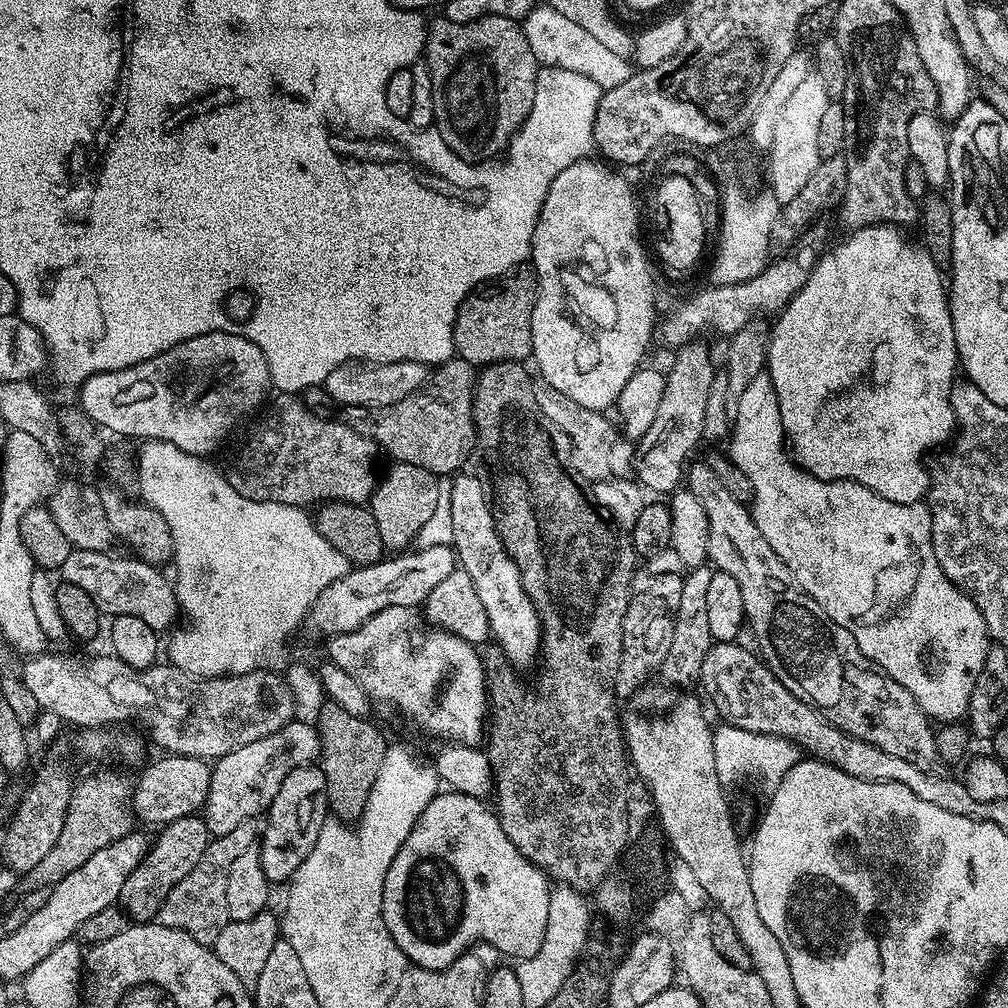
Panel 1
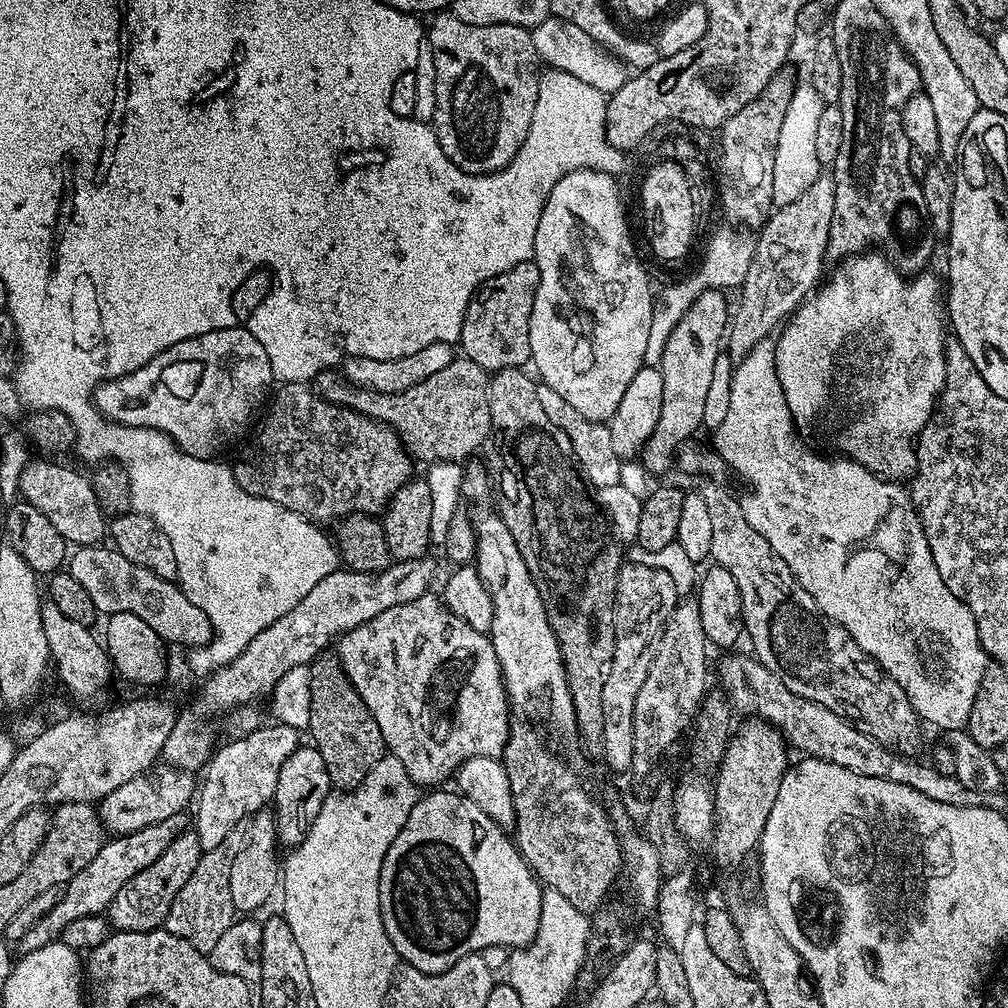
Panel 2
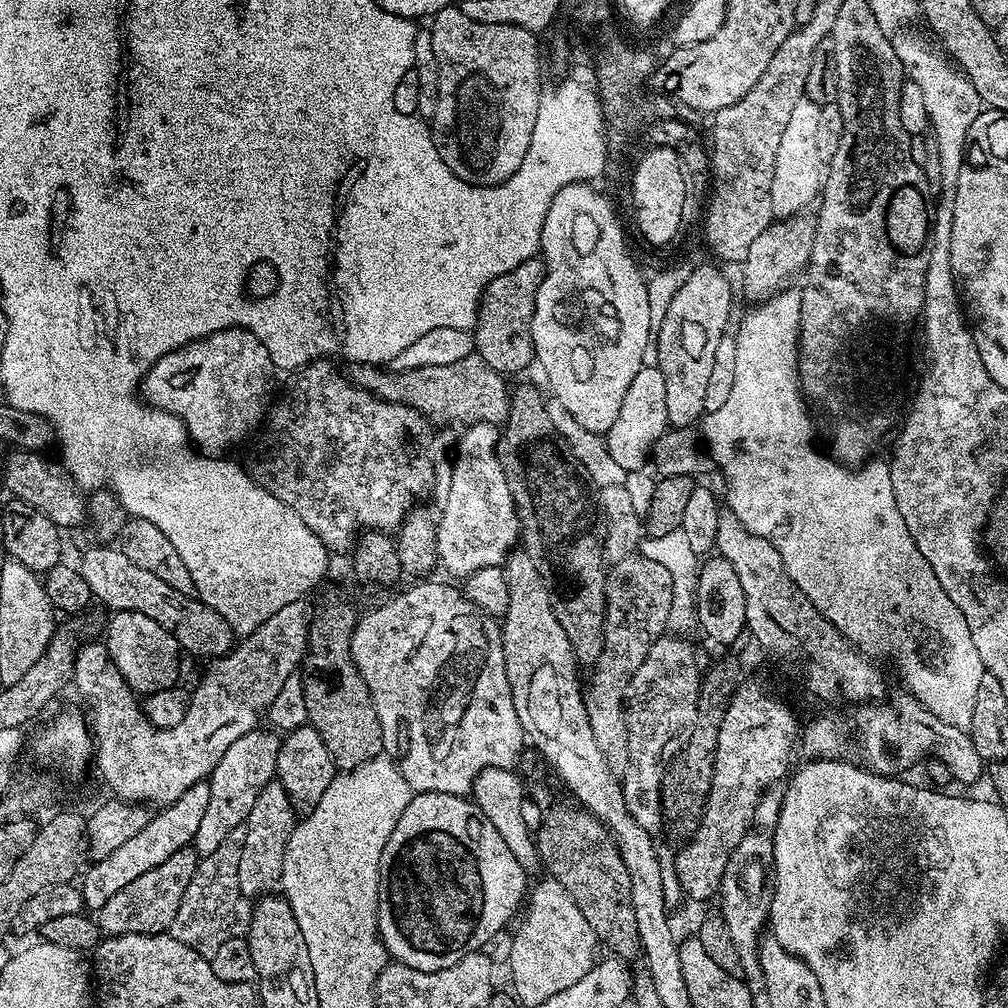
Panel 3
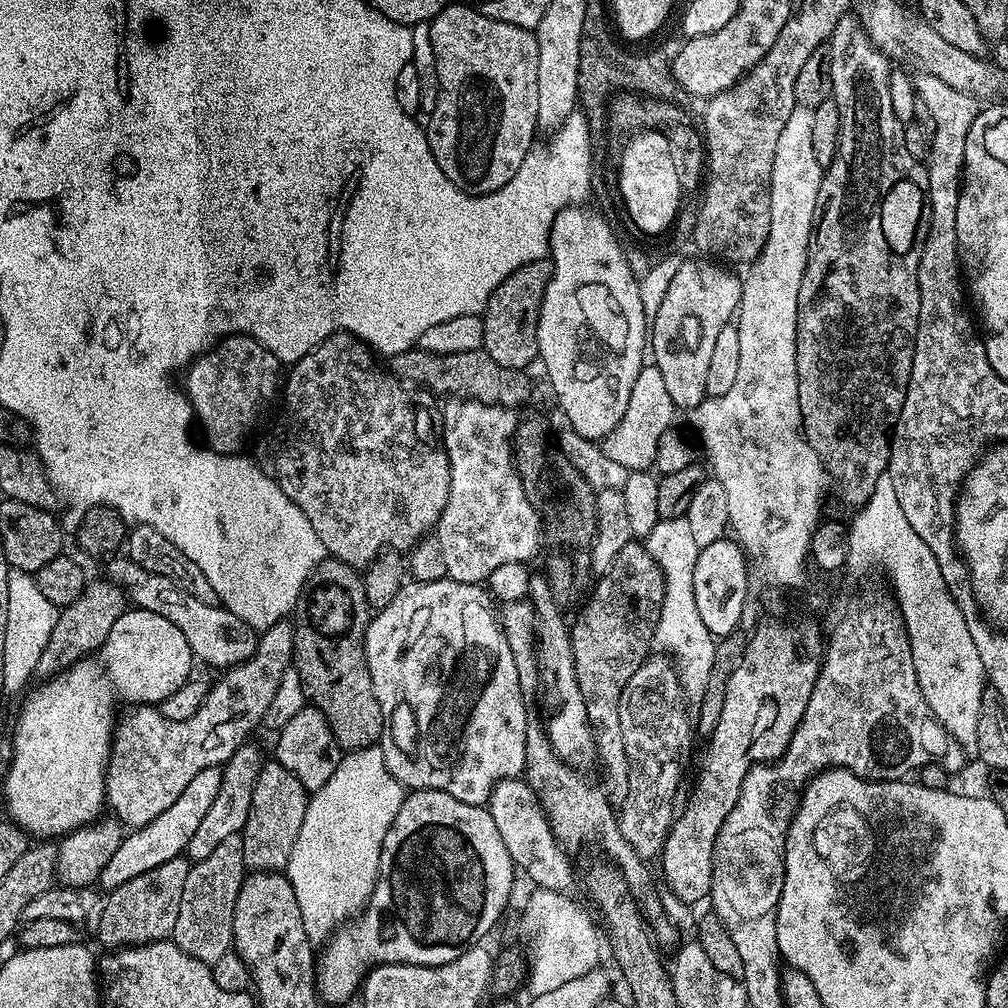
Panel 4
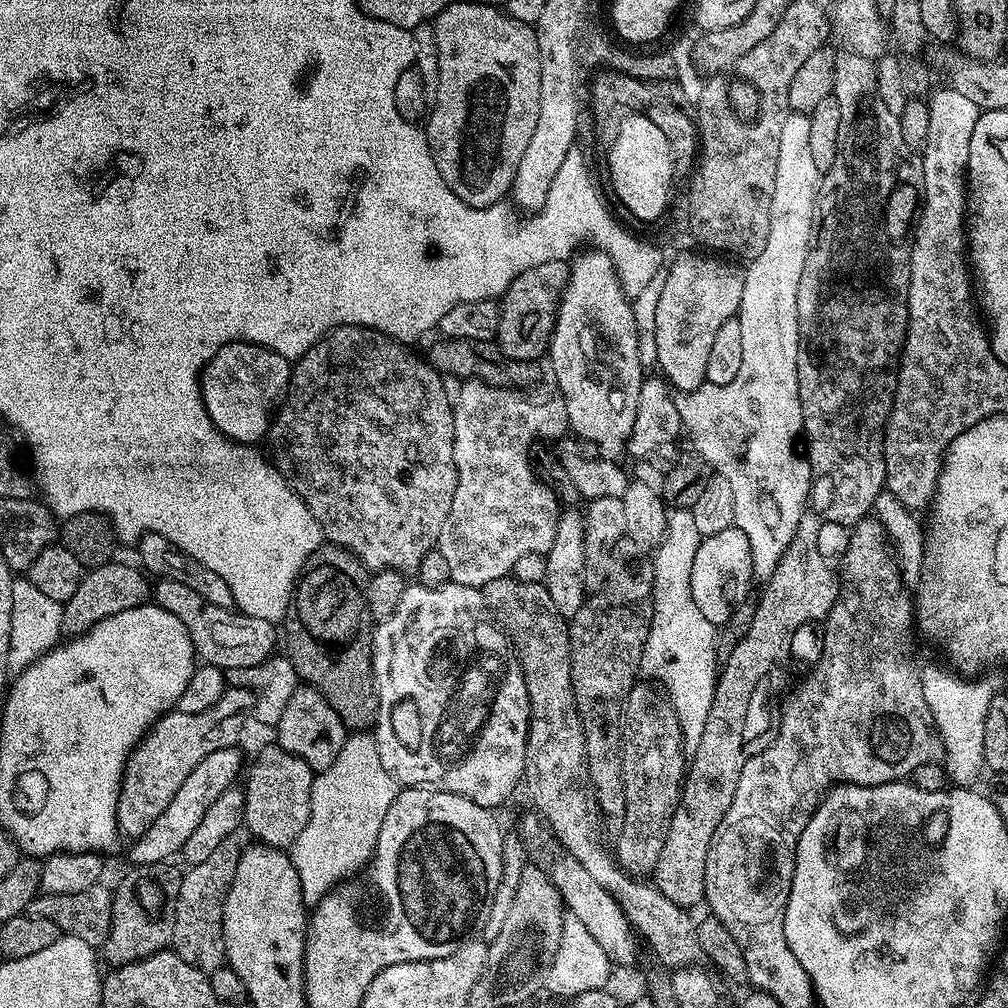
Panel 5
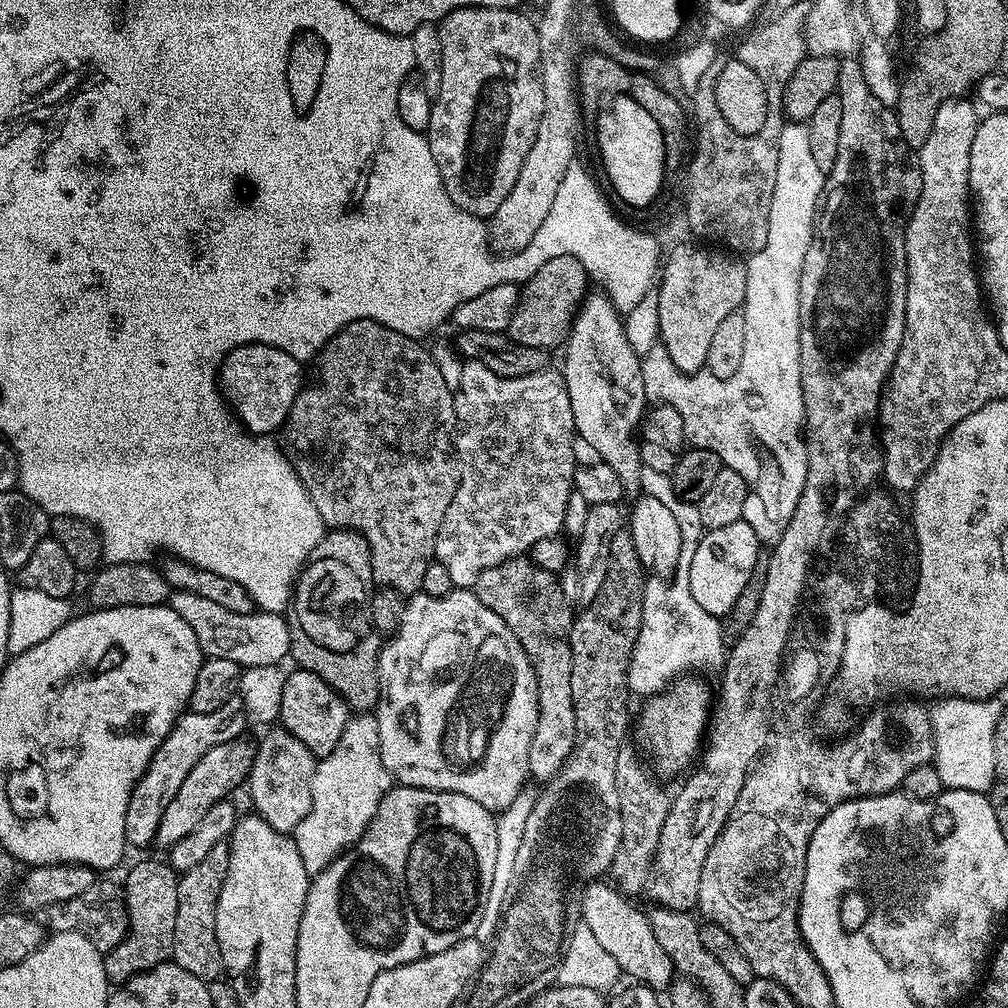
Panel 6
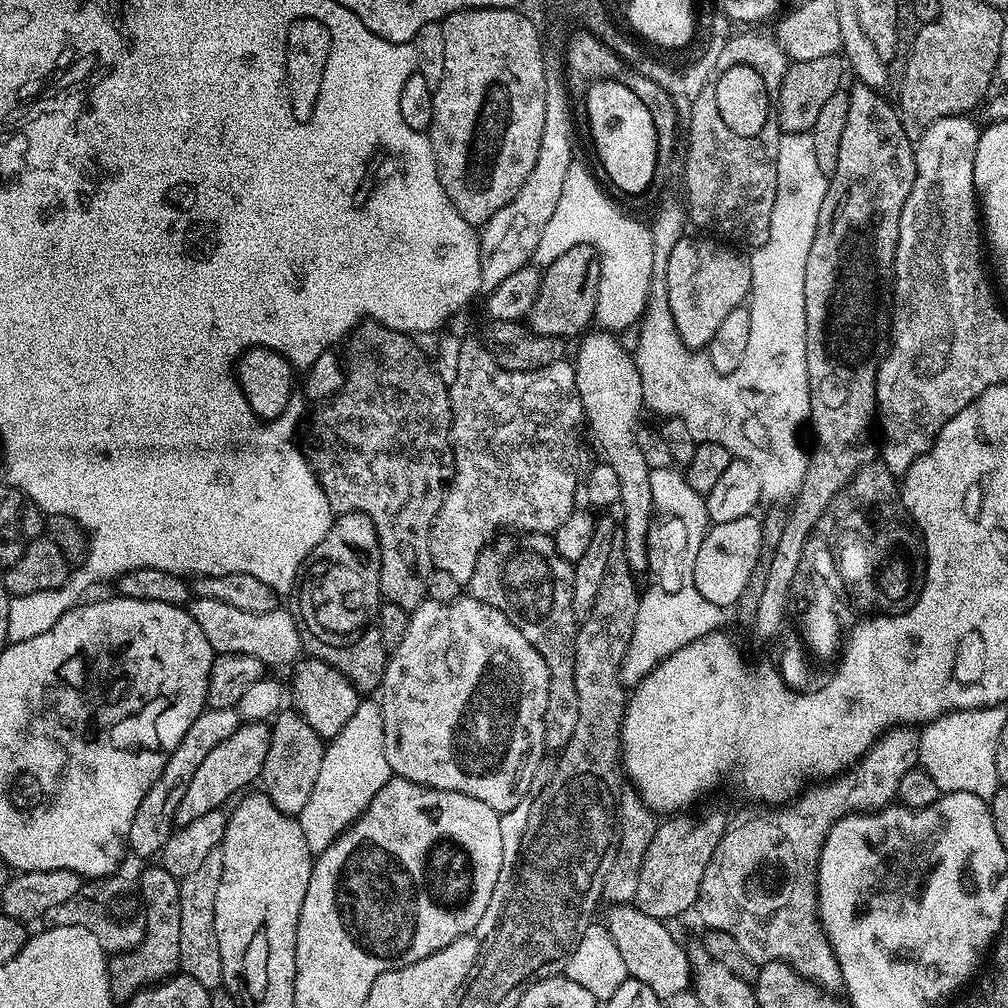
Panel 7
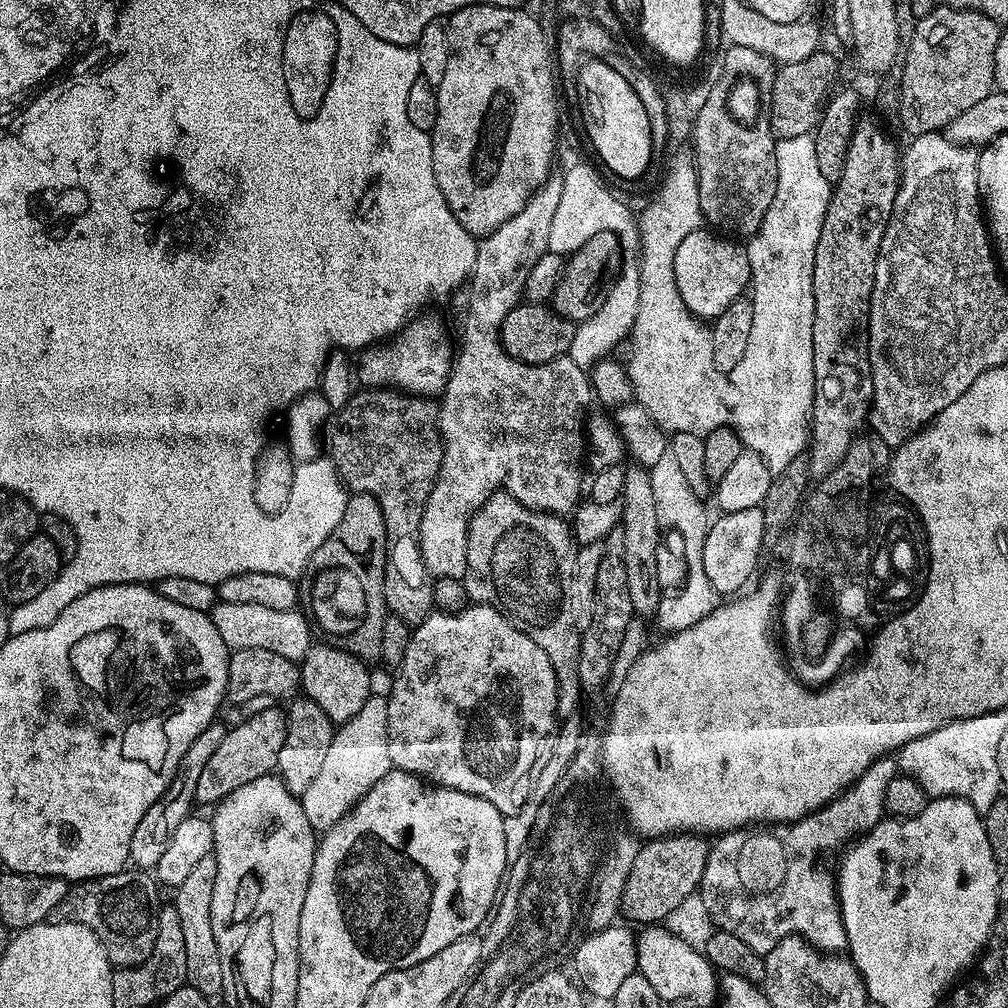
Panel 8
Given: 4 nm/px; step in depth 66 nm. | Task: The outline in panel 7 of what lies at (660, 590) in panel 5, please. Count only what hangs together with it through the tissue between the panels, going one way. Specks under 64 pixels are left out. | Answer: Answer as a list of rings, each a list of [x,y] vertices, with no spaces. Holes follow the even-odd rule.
[[[688,586],[679,593],[681,604],[664,604],[661,608],[640,607],[638,618],[634,618],[634,634],[628,643],[628,653],[620,671],[621,680],[632,686],[639,684],[642,677],[651,668],[655,668],[668,653],[693,643],[699,636],[717,631],[725,623],[720,616],[708,616],[708,620],[700,616],[700,620],[696,620],[696,612],[704,608],[704,604],[696,604],[696,596],[700,592],[699,587]]]

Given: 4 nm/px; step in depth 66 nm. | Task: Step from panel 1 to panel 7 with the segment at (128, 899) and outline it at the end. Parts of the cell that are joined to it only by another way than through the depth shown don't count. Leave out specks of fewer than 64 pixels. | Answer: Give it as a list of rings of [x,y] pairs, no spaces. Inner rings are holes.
[[[153,866],[138,879],[138,895],[142,901],[145,923],[142,942],[131,952],[115,953],[108,961],[108,981],[112,999],[116,1002],[128,1000],[142,988],[163,984],[181,971],[178,950],[178,926],[182,918],[180,880],[171,876],[165,868]]]

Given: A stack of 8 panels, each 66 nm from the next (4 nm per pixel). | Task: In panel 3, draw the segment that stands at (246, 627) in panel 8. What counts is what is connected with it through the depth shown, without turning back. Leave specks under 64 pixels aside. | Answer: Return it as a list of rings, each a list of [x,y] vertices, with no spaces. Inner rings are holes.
[[[96,546],[88,548],[84,557],[78,561],[82,578],[86,578],[86,586],[90,586],[93,597],[101,600],[113,613],[137,612],[146,614],[146,618],[154,618],[162,630],[170,630],[185,653],[192,656],[208,656],[215,658],[224,656],[234,647],[232,627],[210,606],[206,606],[195,595],[187,596],[174,586],[166,586],[162,578],[141,570],[126,558],[116,546]]]

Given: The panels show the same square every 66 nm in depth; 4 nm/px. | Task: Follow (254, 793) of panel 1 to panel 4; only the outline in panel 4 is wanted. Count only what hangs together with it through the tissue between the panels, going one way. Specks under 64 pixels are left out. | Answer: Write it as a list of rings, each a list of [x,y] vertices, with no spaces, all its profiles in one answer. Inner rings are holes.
[[[245,742],[241,748],[234,750],[232,757],[222,766],[222,784],[218,786],[218,794],[214,794],[214,803],[200,819],[198,830],[190,834],[190,842],[186,845],[186,856],[189,861],[207,858],[223,840],[243,833],[254,798],[254,782],[258,782],[258,774],[266,763],[266,757],[260,753],[259,746],[252,743]]]

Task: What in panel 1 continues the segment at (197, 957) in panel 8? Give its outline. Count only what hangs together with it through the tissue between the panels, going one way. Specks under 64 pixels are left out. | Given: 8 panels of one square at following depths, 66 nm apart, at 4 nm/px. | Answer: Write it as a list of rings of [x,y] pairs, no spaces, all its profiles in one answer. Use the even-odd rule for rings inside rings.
[[[259,819],[242,822],[242,826],[234,826],[230,834],[222,834],[209,839],[202,858],[198,858],[198,866],[182,878],[166,894],[166,902],[162,902],[162,910],[158,917],[158,923],[162,926],[170,926],[190,934],[194,942],[202,942],[211,945],[222,934],[222,926],[228,924],[228,907],[226,906],[226,881],[230,878],[230,866],[234,866],[234,858],[241,854],[253,851],[258,837],[262,832],[262,824]]]

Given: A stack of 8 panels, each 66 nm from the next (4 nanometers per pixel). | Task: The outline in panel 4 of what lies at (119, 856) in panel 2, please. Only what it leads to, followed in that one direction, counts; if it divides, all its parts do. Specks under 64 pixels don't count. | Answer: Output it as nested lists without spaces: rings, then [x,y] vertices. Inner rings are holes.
[[[215,767],[202,770],[194,774],[194,782],[186,785],[186,790],[178,794],[177,800],[170,805],[167,810],[162,810],[154,822],[150,822],[145,828],[137,828],[129,831],[124,840],[114,850],[114,858],[106,862],[106,868],[102,870],[99,878],[101,885],[105,884],[105,889],[117,888],[119,884],[130,882],[138,874],[146,874],[154,866],[162,866],[170,858],[174,858],[185,851],[186,845],[190,842],[190,834],[198,830],[198,822],[202,819],[206,810],[210,810],[210,805],[214,803],[214,794],[218,794],[218,786],[222,784],[222,771]]]

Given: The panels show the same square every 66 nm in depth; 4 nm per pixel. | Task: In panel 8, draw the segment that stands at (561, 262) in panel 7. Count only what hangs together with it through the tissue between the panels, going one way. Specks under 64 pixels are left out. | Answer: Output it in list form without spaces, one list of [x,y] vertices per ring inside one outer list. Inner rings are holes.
[[[614,232],[594,234],[594,238],[590,238],[581,248],[571,253],[570,259],[565,263],[564,273],[556,283],[554,295],[556,311],[573,322],[588,319],[591,321],[603,306],[606,289],[611,285],[614,273],[621,264],[622,249],[616,234]]]

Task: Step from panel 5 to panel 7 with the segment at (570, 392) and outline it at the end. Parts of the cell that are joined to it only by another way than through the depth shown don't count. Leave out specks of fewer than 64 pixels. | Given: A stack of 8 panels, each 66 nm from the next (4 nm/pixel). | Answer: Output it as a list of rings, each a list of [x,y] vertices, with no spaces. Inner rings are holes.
[[[589,331],[579,341],[580,349],[576,352],[576,360],[574,359],[576,389],[584,407],[587,431],[588,428],[592,431],[592,436],[604,455],[601,456],[603,463],[608,464],[618,478],[618,509],[624,515],[622,531],[626,562],[632,572],[643,574],[649,571],[647,532],[654,521],[654,507],[650,492],[652,469],[648,467],[636,441],[638,425],[641,423],[640,412],[644,408],[642,378],[636,369],[633,353],[624,350],[619,339],[611,332],[595,331]]]

